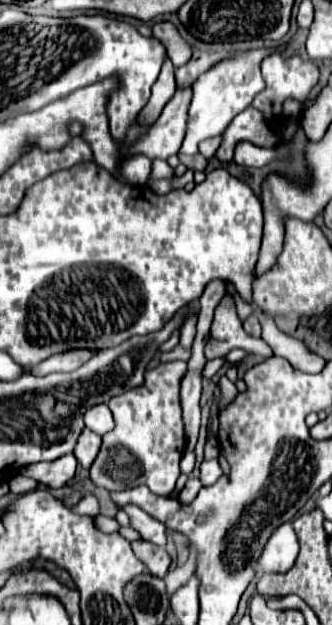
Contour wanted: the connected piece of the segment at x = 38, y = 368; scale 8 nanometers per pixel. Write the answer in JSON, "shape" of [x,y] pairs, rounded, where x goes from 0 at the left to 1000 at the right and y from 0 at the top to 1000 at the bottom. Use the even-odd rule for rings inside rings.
{"shape":[[[214,558],[196,565],[166,565],[148,574],[99,587],[99,597],[160,597],[160,594],[226,594],[280,568],[274,558]]]}

